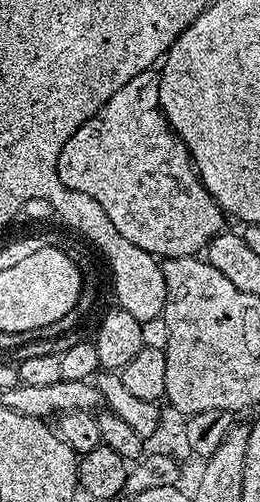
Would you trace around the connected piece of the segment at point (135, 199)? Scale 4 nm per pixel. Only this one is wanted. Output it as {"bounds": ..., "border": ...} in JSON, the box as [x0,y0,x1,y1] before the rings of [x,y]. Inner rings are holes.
{"bounds":[56,70,226,260],"border":[[[155,70],[143,71],[134,77],[134,81],[126,81],[126,85],[122,85],[122,89],[118,89],[118,93],[114,93],[114,97],[90,117],[90,121],[82,124],[78,133],[62,145],[56,168],[62,185],[82,197],[98,201],[98,205],[106,209],[108,223],[114,225],[126,241],[161,260],[177,259],[183,255],[199,256],[208,242],[225,230],[226,212],[196,174],[187,145],[176,136],[160,110],[160,77]]]}

